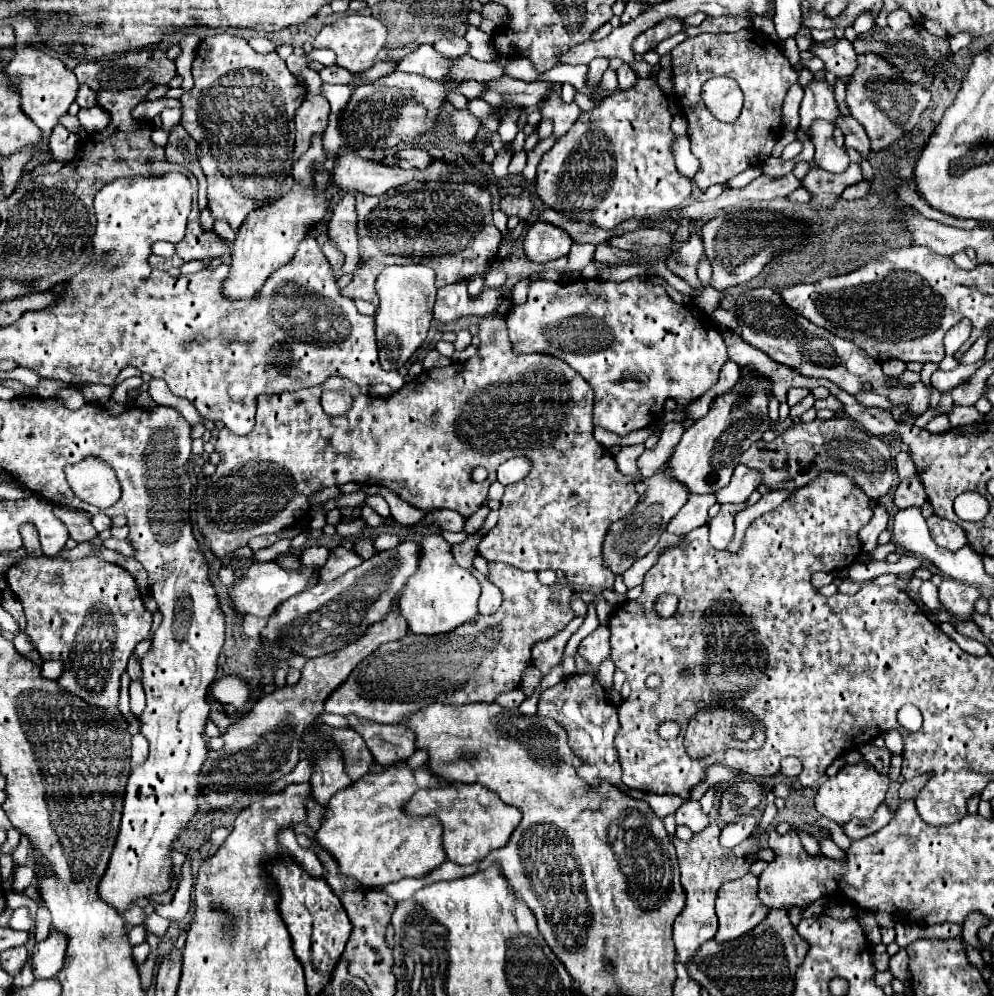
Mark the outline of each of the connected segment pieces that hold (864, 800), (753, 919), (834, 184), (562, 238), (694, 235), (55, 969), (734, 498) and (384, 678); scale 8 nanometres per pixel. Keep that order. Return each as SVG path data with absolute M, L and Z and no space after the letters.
M864 760L858 764L846 764L836 776L826 778L822 782L822 786L818 788L818 794L814 798L814 806L822 816L836 822L838 826L844 826L852 818L866 820L874 814L878 804L884 802L888 784L890 784L890 778L878 774L876 768Z
M746 874L738 880L726 882L716 896L716 914L718 914L718 932L716 942L734 940L766 918L766 910L756 896L758 878Z
M852 164L842 174L832 174L820 168L810 168L810 172L802 178L802 186L808 192L812 192L812 200L810 200L812 210L830 210L840 198L840 194L844 192L844 188L862 180L864 176L858 164Z
M534 222L524 236L524 252L528 260L536 264L566 256L570 252L570 246L572 240L564 230L544 222Z
M692 218L690 220L690 240L686 244L682 244L676 254L670 254L666 264L670 268L672 274L680 276L682 280L686 280L692 288L704 288L704 284L700 282L698 274L696 274L696 266L698 266L698 260L704 252L704 246L702 246L702 238L698 234L698 228L700 228L700 218Z
M52 930L46 940L38 942L34 946L34 950L32 950L32 968L34 970L32 972L38 980L54 978L62 970L66 946L68 946L68 938L58 930Z
M738 464L732 474L730 484L724 486L722 490L718 490L716 498L720 504L744 502L760 484L762 484L762 474L758 474L756 470L750 470L744 464Z
M490 562L490 576L488 580L502 590L504 602L502 606L490 614L480 616L474 622L466 622L452 630L450 634L438 636L420 636L420 634L406 634L396 642L382 644L374 654L366 656L350 674L350 678L338 686L336 692L326 700L328 714L356 714L366 720L382 722L382 724L402 724L414 710L426 708L430 702L442 702L452 706L474 704L474 702L494 702L494 694L508 692L518 688L522 672L532 662L532 646L540 640L548 640L560 630L568 626L568 622L576 616L570 606L572 588L566 584L552 584L544 586L538 582L536 574L514 570L514 566L506 566L502 562Z

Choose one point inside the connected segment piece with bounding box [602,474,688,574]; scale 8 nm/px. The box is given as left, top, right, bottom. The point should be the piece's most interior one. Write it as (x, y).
(632, 537)

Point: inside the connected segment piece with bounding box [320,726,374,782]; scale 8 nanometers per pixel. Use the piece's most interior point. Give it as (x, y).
(358, 759)

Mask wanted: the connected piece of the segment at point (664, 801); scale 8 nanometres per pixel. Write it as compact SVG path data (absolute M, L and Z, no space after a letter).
M626 790L626 794L630 798L636 798L636 800L642 800L642 802L648 802L648 806L652 806L650 810L654 810L654 814L658 818L666 818L668 814L674 814L680 804L682 804L682 798L676 798L676 796L654 796L654 794L644 794L644 792L638 792L638 790Z

